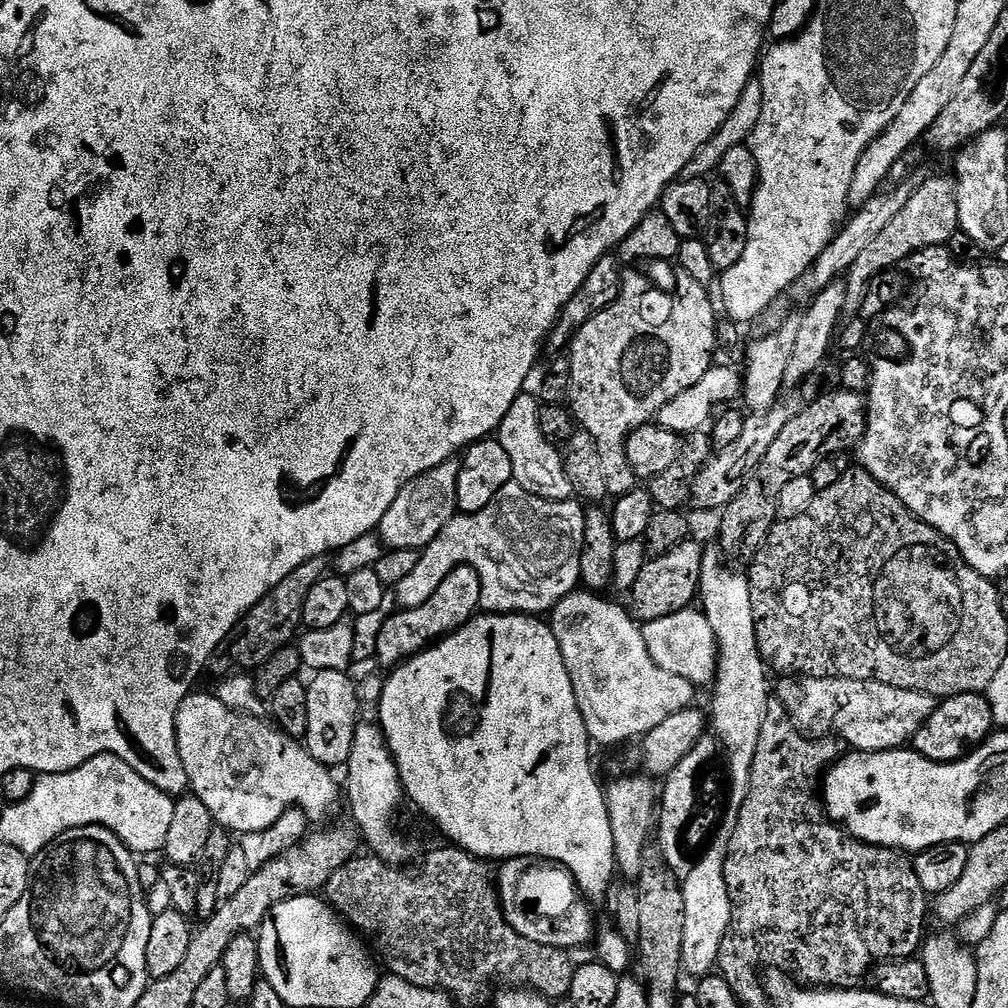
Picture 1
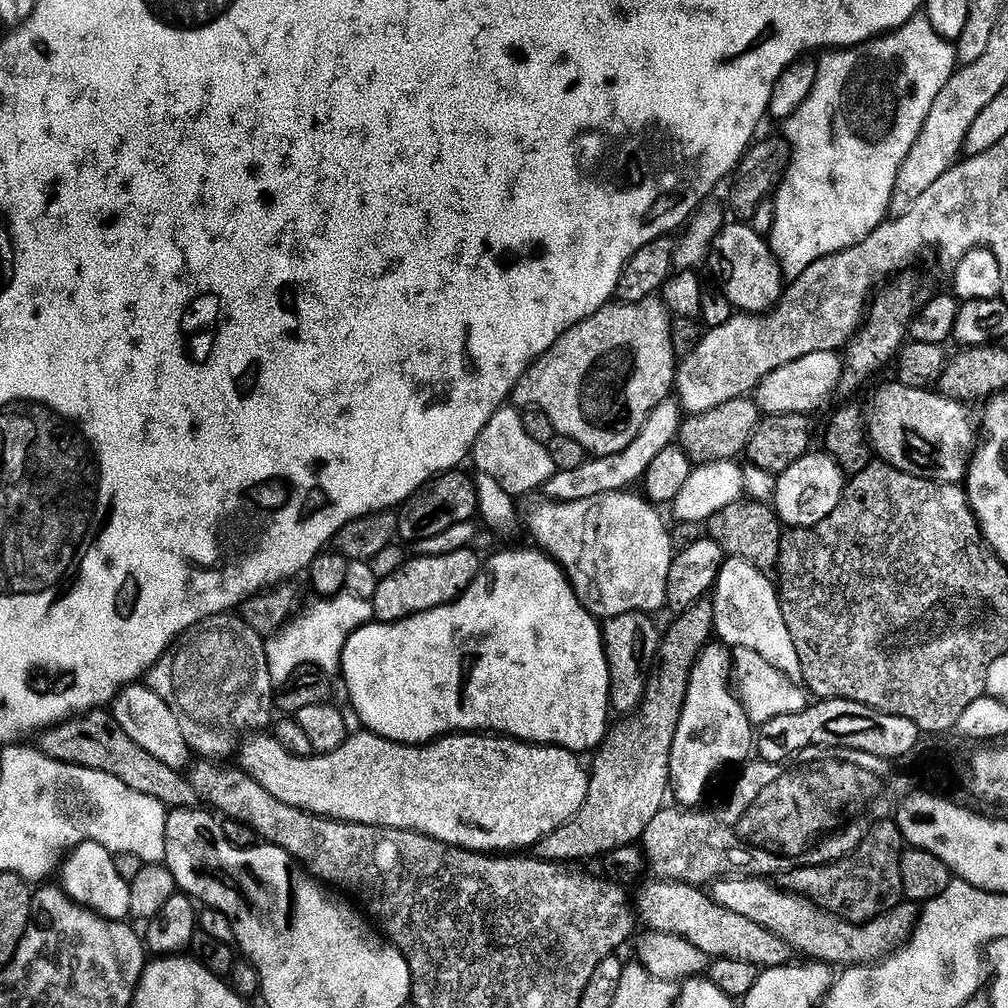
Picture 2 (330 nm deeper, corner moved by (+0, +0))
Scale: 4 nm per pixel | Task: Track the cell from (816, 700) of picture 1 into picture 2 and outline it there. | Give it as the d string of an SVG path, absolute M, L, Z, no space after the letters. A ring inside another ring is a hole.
M728 556L724 561L716 579L715 589L710 596L714 606L715 635L732 650L741 649L748 636L760 636L760 640L748 640L746 650L752 650L766 658L782 675L789 678L799 677L800 659L798 650L794 650L794 638L790 638L790 630L784 632L786 618L780 620L783 616L782 610L776 612L781 593L778 591L775 596L768 596L768 592L764 592L764 600L760 600L760 596L756 596L756 588L752 588L752 580L740 580L740 576L748 576L748 572L752 572L755 567L752 565L748 568L749 565L749 561L734 556ZM768 620L772 620L772 624L768 624ZM732 628L740 628L740 632L732 632Z

